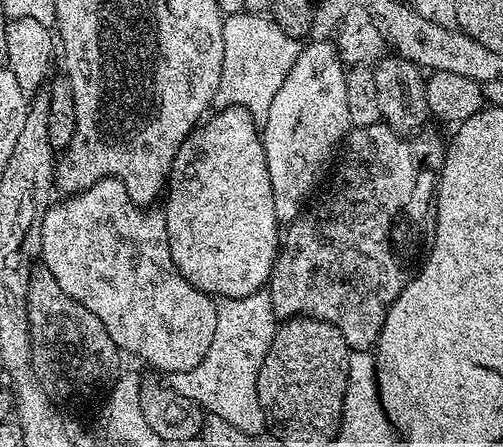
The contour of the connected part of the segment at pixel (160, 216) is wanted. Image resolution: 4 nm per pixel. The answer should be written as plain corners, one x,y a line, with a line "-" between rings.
112,178
95,182
87,190
70,195
66,200
69,201
65,204
65,220
46,218
43,222
40,259
43,261
44,267
49,268
51,274
55,274
55,278
60,284
65,285
65,292
68,296
75,298
75,302
87,306
87,310
91,310
91,314
95,314
99,318
99,322
103,322
107,334
111,334
111,338
117,343
118,349
125,351
126,348
127,351
134,352
139,359
154,364
155,367
166,372
166,374
190,372
192,368
199,366
199,362
203,362
207,350
211,350
211,338
215,338
215,318
217,317
218,301
209,293
191,286
191,282
187,282
187,278
183,278
183,274
175,266
175,262
171,258
171,246
167,238
164,211
153,210
157,212
153,212
148,216
145,213
148,211
142,205
136,204
131,198
127,186
121,180

